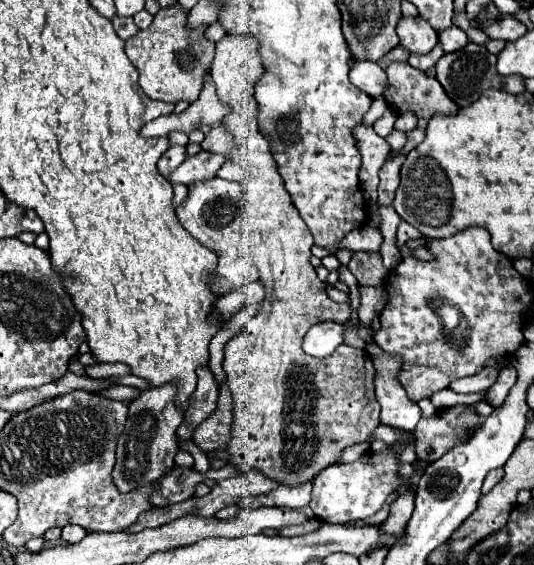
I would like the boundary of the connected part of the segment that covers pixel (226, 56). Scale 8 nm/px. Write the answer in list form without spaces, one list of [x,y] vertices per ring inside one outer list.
[[[226,34],[226,36],[224,36],[224,38],[222,38],[222,40],[220,40],[220,42],[218,42],[218,44],[216,44],[216,56],[214,56],[214,62],[212,62],[212,72],[210,72],[210,74],[212,74],[212,80],[214,80],[214,84],[216,84],[216,90],[218,90],[218,98],[220,98],[220,100],[222,100],[222,102],[224,102],[224,104],[228,104],[228,106],[230,106],[230,114],[226,114],[226,118],[224,118],[224,120],[222,120],[222,126],[224,126],[224,128],[226,128],[226,130],[228,130],[228,132],[230,132],[230,134],[232,134],[232,136],[234,136],[234,152],[232,152],[232,156],[230,156],[230,159],[227,159],[227,157],[226,157],[226,160],[231,160],[231,161],[232,161],[232,162],[233,162],[233,163],[232,163],[232,164],[228,164],[228,165],[232,165],[232,166],[233,166],[233,167],[236,167],[236,166],[235,166],[235,164],[237,164],[237,165],[238,165],[238,167],[240,167],[240,168],[238,168],[238,169],[236,169],[236,168],[235,168],[235,169],[234,169],[234,170],[238,170],[238,175],[236,175],[236,177],[235,177],[235,178],[234,178],[234,179],[235,179],[235,180],[234,180],[234,181],[228,181],[228,182],[238,182],[238,184],[240,184],[240,188],[242,188],[242,202],[240,202],[240,204],[242,204],[242,206],[240,206],[240,214],[242,214],[242,236],[240,236],[240,242],[238,242],[238,254],[240,254],[240,256],[242,256],[242,258],[246,258],[246,260],[248,260],[248,262],[250,262],[250,264],[254,264],[254,266],[256,266],[256,268],[258,268],[258,272],[260,272],[260,282],[262,282],[262,286],[264,286],[264,300],[262,300],[262,302],[260,302],[260,310],[258,310],[258,312],[256,312],[256,314],[254,314],[254,316],[252,316],[252,320],[250,320],[250,322],[248,322],[248,324],[246,324],[246,326],[244,326],[244,328],[242,328],[242,330],[240,330],[240,332],[238,332],[238,334],[236,334],[236,336],[234,336],[234,338],[232,338],[232,340],[230,340],[230,342],[228,342],[228,344],[226,344],[226,346],[224,346],[224,354],[226,354],[226,356],[224,356],[224,372],[226,372],[226,382],[228,382],[228,386],[230,386],[230,390],[232,390],[232,394],[234,394],[234,424],[232,424],[232,442],[230,442],[230,444],[228,444],[228,452],[230,452],[230,462],[232,462],[232,464],[236,464],[236,466],[240,466],[240,470],[242,470],[242,472],[248,472],[248,470],[260,470],[260,472],[262,472],[262,474],[266,474],[266,476],[268,476],[268,478],[272,478],[272,480],[278,480],[278,482],[282,482],[282,484],[300,484],[300,482],[306,482],[306,480],[312,480],[312,476],[316,476],[316,474],[318,474],[318,472],[320,472],[320,470],[324,470],[324,468],[326,468],[326,466],[330,466],[330,464],[334,464],[334,462],[336,462],[336,460],[338,460],[338,458],[340,458],[340,452],[342,452],[342,450],[344,450],[344,448],[346,448],[346,446],[352,446],[352,444],[356,444],[356,442],[364,442],[364,440],[366,440],[366,438],[368,438],[368,436],[370,436],[370,434],[372,434],[372,432],[374,432],[374,430],[376,430],[376,428],[378,428],[378,426],[380,426],[380,404],[378,404],[378,402],[376,402],[376,398],[374,398],[374,382],[372,382],[372,376],[374,376],[374,366],[372,366],[372,360],[370,360],[370,358],[368,358],[368,354],[366,354],[366,352],[364,352],[364,350],[354,350],[354,348],[350,348],[350,346],[346,346],[346,344],[340,344],[340,346],[338,346],[338,350],[336,350],[336,352],[334,352],[334,354],[332,354],[332,356],[326,356],[326,358],[312,358],[312,356],[308,356],[308,354],[304,354],[304,350],[302,350],[302,342],[304,342],[304,334],[306,334],[306,332],[308,332],[308,330],[310,330],[310,326],[314,326],[314,324],[316,324],[316,322],[324,322],[324,320],[332,320],[332,322],[340,322],[340,324],[342,324],[342,322],[346,322],[346,320],[348,320],[348,318],[350,318],[350,316],[352,316],[352,310],[350,310],[350,306],[348,306],[348,304],[338,304],[338,302],[334,302],[334,300],[330,300],[330,298],[328,298],[328,294],[326,294],[326,284],[324,284],[324,282],[322,282],[322,280],[320,280],[320,278],[318,278],[318,274],[316,274],[316,268],[314,268],[314,266],[312,266],[312,264],[310,264],[310,256],[312,256],[312,254],[310,254],[310,248],[312,248],[312,244],[314,244],[314,240],[312,240],[312,234],[310,234],[310,230],[308,230],[308,226],[306,226],[306,224],[304,224],[304,222],[302,222],[302,218],[300,218],[300,214],[298,214],[298,210],[296,210],[296,208],[294,208],[294,206],[292,206],[292,200],[290,200],[290,194],[288,194],[288,190],[286,190],[286,188],[284,188],[284,182],[282,182],[282,178],[280,178],[280,174],[278,174],[278,170],[276,170],[276,162],[274,162],[274,158],[272,158],[272,152],[270,152],[270,146],[268,146],[268,140],[266,140],[266,138],[264,138],[264,136],[262,136],[262,134],[260,134],[260,130],[258,130],[258,122],[256,122],[256,114],[258,114],[258,102],[256,102],[256,98],[254,98],[254,86],[256,86],[256,80],[258,80],[258,78],[260,78],[260,74],[262,74],[262,70],[264,70],[264,66],[262,66],[262,60],[260,60],[260,54],[258,54],[258,44],[256,44],[256,40],[254,40],[254,38],[252,38],[252,36],[230,36],[230,34]]]

